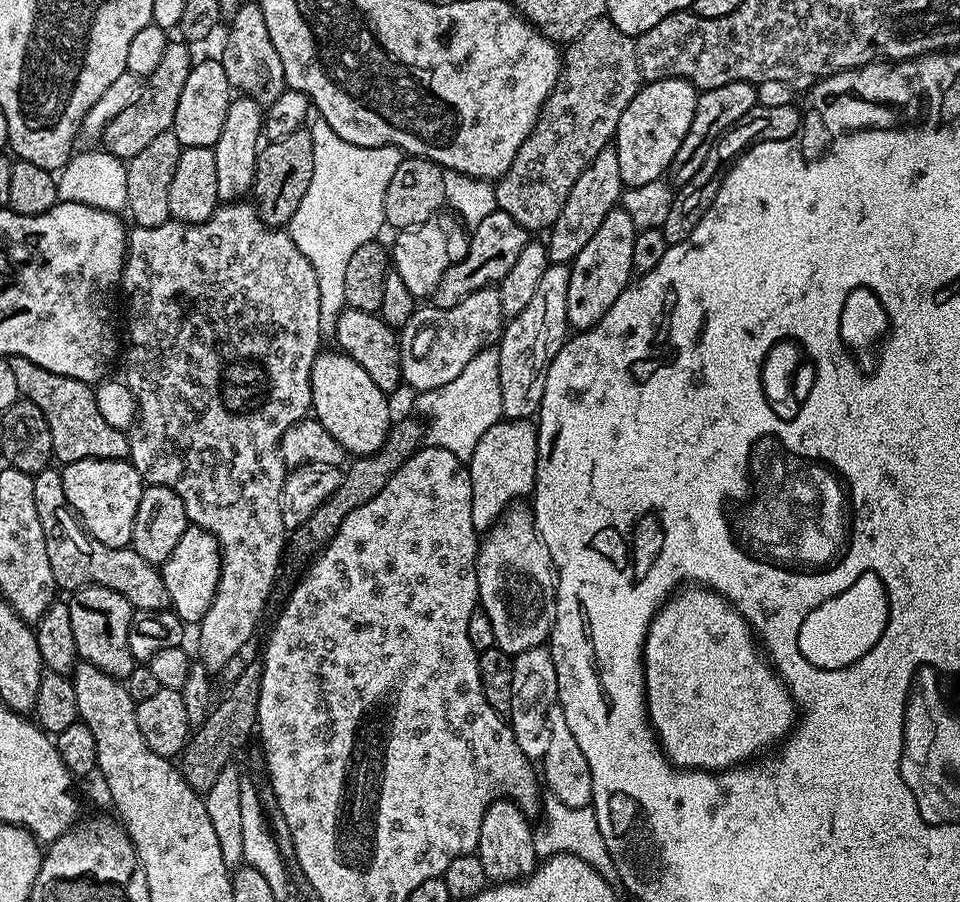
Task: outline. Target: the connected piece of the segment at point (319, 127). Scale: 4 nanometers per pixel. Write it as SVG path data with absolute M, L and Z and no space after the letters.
M317 118L311 121L310 131L314 142L314 174L310 174L310 187L294 210L294 218L286 226L294 246L306 254L310 266L314 266L314 274L318 274L318 298L320 299L320 327L325 333L336 331L336 323L340 311L346 307L346 265L349 264L354 250L358 246L366 246L377 239L380 231L386 228L383 214L383 203L386 188L390 178L394 175L402 159L399 148L394 146L378 146L377 148L363 148L354 146L350 142L342 142L334 130L330 130L327 120Z

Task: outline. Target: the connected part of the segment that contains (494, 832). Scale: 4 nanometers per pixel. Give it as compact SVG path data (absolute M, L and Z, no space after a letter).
M498 799L484 811L482 834L478 838L475 855L480 857L486 878L493 885L523 880L535 870L538 863L538 836L532 833L532 823L513 800Z

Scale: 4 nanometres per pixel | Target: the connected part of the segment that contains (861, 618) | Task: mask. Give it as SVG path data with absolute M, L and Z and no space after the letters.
M838 553L832 558L832 602L824 604L820 610L810 614L804 626L798 630L800 654L810 662L824 666L842 666L860 654L860 642L878 642L884 632L886 618L886 600L888 600L888 580L886 572L874 572L866 562L858 572L852 572L852 566L844 572L844 562Z

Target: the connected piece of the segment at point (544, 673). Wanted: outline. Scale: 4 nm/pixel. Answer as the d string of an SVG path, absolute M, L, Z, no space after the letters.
M547 647L531 648L518 654L514 666L514 702L510 713L512 733L522 746L522 754L533 762L543 761L546 746L550 746L548 733L548 709L557 703L558 678L554 674L554 658Z

